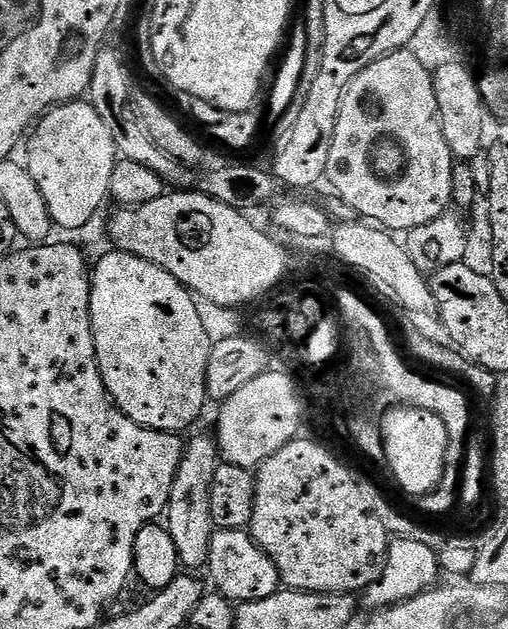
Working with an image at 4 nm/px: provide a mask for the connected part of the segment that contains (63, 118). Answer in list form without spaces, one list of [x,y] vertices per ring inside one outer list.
[[[78,100],[54,106],[36,123],[32,134],[28,139],[29,175],[47,200],[54,227],[83,229],[110,197],[112,170],[119,155],[109,129],[88,100]]]

